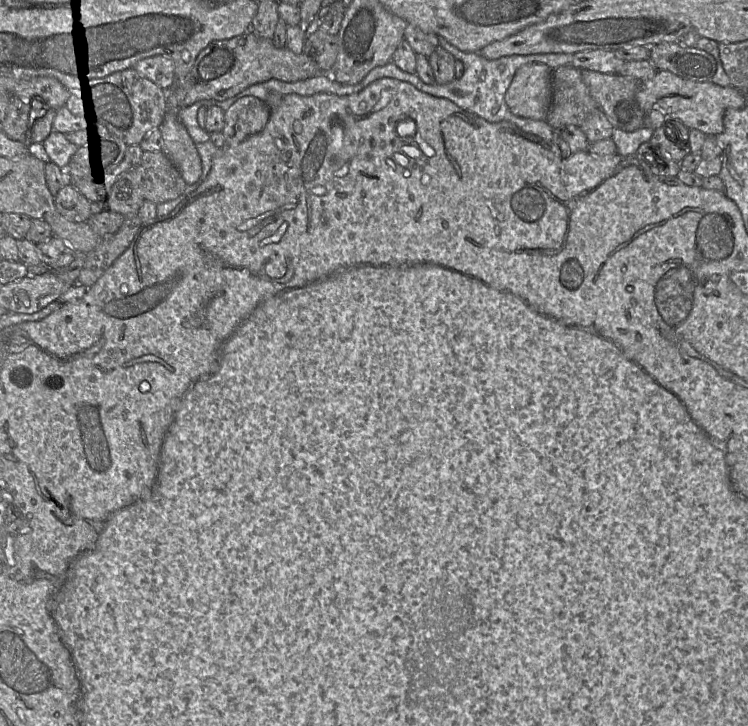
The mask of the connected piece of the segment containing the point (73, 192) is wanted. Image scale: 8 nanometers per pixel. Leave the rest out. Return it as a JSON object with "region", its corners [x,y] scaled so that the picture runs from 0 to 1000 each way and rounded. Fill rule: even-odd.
{"region":[[[92,252],[78,263],[72,277],[76,289],[98,306],[115,306],[123,292],[122,277]]]}

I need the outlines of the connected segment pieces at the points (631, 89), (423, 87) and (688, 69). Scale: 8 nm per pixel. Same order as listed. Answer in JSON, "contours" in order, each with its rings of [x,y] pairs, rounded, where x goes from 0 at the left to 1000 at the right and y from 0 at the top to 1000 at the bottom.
{"contours":[[[[777,96],[789,131],[822,178],[846,182],[861,175],[861,154],[850,139],[856,112],[829,102]]],[[[586,51],[586,55],[590,65],[604,74],[610,83],[614,83],[620,88],[620,101],[615,107],[607,109],[604,113],[595,117],[574,117],[568,116],[557,105],[557,102],[540,99],[523,84],[513,91],[507,91],[497,95],[488,105],[488,110],[483,114],[483,123],[477,125],[477,128],[505,109],[524,107],[537,113],[544,113],[552,117],[560,125],[571,128],[576,132],[602,138],[616,150],[632,156],[655,169],[666,169],[670,167],[683,168],[701,182],[722,189],[729,194],[745,194],[743,180],[729,165],[713,165],[686,158],[675,142],[675,129],[686,110],[690,98],[699,90],[725,87],[741,96],[750,91],[763,91],[766,74],[735,73],[686,76],[671,79],[663,83],[652,83],[644,79],[640,72],[618,72],[598,58],[595,54]]],[[[905,58],[869,65],[868,84],[880,96],[929,113],[948,113],[957,99],[952,76],[932,66],[912,65]]]]}

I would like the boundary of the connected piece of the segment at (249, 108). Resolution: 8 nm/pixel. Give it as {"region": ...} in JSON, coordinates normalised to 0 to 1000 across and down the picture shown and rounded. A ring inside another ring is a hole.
{"region":[[[340,132],[317,138],[301,153],[297,183],[302,201],[316,201],[332,189],[349,182],[361,160],[362,152],[354,139]]]}

